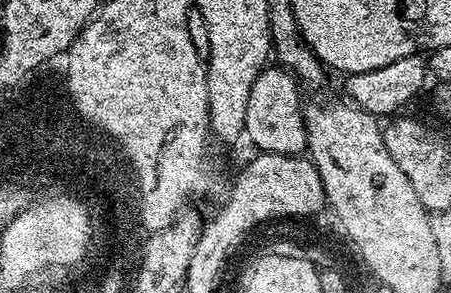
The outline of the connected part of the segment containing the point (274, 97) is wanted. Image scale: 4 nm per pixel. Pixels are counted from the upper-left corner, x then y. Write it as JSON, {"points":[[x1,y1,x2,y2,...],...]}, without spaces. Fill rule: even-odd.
{"points":[[266,66,258,78,254,78,254,86,250,86,250,98,246,98,243,135,246,140,248,136,256,150,287,156,305,151,304,113,300,104,299,86,297,77,279,66]]}

